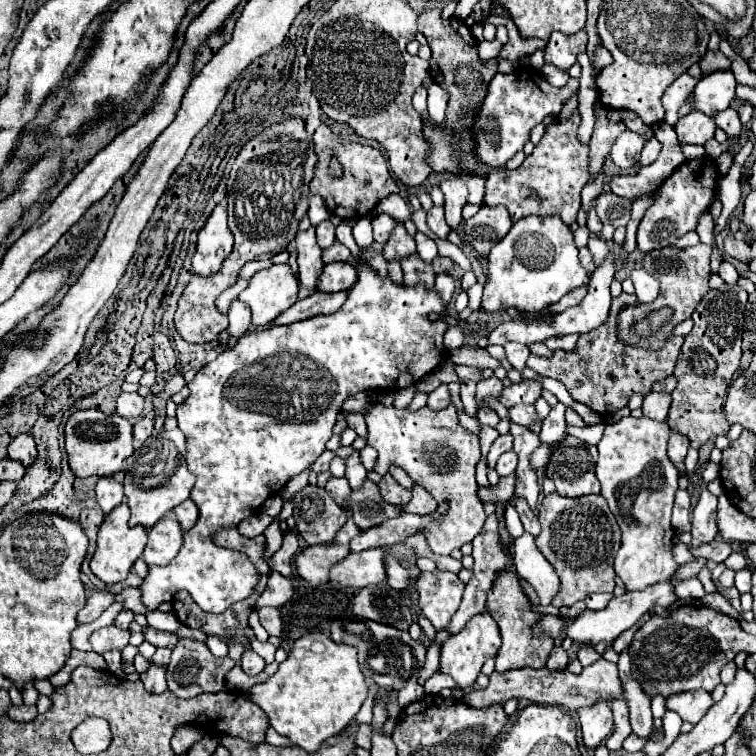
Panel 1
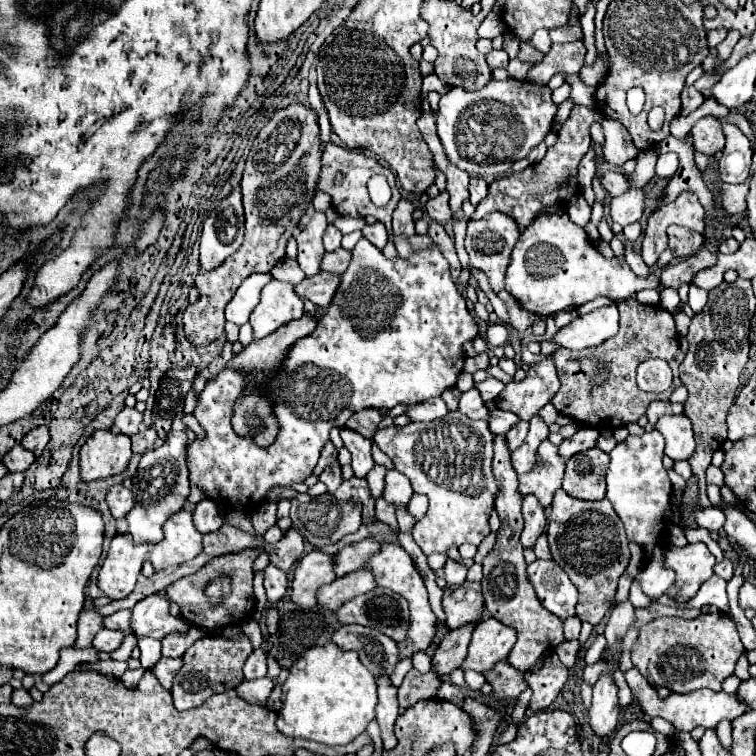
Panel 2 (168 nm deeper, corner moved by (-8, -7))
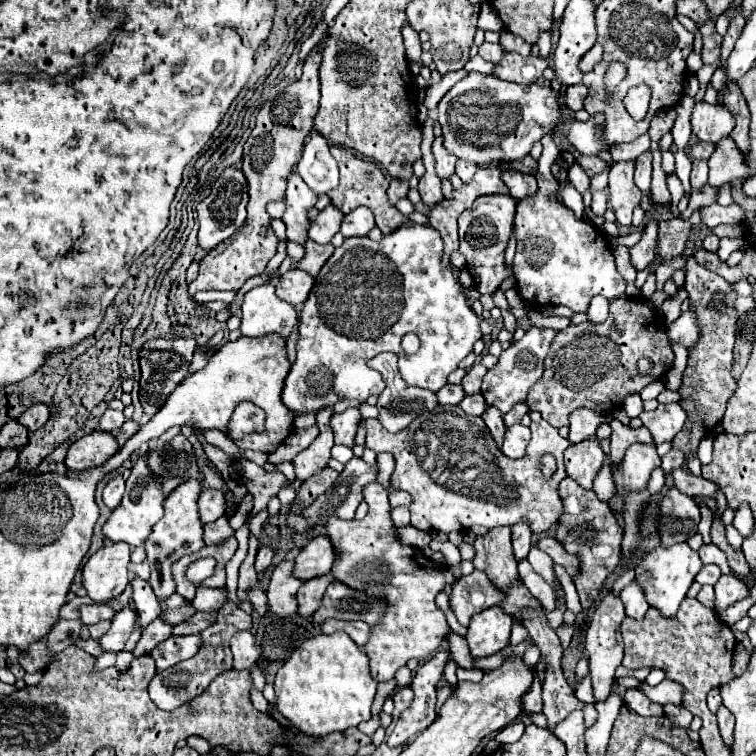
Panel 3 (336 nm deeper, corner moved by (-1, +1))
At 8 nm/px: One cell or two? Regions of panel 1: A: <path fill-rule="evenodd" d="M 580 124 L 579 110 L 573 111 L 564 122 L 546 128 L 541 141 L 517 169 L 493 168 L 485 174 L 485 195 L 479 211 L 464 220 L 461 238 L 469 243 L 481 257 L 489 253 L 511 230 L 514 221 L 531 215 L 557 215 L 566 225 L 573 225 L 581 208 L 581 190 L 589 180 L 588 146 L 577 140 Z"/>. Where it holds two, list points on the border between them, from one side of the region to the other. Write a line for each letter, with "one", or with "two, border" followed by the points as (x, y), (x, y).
A: two, border (483, 204), (491, 206), (501, 204), (513, 221)

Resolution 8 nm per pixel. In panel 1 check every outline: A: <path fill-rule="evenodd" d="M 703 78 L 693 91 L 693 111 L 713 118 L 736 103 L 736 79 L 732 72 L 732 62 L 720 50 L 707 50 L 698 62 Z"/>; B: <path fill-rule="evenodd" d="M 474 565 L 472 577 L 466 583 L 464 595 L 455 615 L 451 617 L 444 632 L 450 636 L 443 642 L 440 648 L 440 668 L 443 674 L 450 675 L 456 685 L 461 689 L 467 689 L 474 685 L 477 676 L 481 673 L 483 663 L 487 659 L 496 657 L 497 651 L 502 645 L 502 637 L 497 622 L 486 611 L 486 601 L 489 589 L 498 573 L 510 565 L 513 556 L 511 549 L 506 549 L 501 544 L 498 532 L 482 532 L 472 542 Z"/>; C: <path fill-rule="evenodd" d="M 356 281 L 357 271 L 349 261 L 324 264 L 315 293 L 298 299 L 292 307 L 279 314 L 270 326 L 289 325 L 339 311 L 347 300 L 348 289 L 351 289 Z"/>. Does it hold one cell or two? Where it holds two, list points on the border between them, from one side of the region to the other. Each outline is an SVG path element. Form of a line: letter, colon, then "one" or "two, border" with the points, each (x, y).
A: two, border (731, 68), (721, 68), (704, 75)
B: two, border (485, 611), (476, 614), (458, 632), (450, 636)
C: two, border (316, 290), (323, 292), (347, 291)

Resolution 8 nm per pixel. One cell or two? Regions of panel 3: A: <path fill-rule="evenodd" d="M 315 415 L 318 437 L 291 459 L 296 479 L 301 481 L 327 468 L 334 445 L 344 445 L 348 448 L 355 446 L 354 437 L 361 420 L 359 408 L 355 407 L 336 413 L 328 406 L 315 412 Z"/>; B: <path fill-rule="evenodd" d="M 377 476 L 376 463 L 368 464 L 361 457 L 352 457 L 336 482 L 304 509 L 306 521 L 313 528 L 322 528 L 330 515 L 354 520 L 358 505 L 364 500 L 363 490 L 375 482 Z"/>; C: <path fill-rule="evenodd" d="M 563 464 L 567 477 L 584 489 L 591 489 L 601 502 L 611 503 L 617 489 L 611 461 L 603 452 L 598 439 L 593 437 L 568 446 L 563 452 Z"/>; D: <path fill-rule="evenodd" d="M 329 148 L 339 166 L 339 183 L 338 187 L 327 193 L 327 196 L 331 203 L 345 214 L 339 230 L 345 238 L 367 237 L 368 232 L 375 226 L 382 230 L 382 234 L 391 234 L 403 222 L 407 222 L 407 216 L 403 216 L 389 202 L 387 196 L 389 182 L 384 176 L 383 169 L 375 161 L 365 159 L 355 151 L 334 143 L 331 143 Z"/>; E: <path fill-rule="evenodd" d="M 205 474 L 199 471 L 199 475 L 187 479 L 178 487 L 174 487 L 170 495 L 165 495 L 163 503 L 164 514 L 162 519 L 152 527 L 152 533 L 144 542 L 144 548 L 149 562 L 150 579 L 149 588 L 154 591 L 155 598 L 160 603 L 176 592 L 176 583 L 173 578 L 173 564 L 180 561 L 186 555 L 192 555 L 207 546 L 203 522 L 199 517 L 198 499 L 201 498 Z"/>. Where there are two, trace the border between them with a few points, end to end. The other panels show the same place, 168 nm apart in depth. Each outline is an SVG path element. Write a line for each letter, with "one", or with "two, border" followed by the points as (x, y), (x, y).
A: two, border (334, 412), (329, 417), (334, 444)
B: one
C: two, border (607, 458), (597, 470), (591, 488)
D: two, border (345, 215), (355, 207), (363, 205), (373, 215), (376, 225)
E: one

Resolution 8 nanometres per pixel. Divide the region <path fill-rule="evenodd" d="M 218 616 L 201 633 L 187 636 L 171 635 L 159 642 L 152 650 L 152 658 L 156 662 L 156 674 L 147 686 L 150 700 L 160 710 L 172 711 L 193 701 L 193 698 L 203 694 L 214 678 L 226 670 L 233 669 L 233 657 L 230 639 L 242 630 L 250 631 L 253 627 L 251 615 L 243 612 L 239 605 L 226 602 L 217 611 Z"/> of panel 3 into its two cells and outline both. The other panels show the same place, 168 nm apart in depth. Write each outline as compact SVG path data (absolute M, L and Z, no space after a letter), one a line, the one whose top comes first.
M229 601L218 609L217 614L214 624L210 624L201 632L203 644L194 657L172 666L170 669L156 671L150 680L147 686L149 697L160 710L172 711L186 705L193 701L193 698L203 694L214 678L222 675L226 670L233 669L230 639L242 630L250 631L253 627L252 617L243 612L239 605Z
M201 633L188 634L187 636L171 635L159 642L152 650L152 658L156 662L157 671L167 670L176 664L192 658L198 653L203 644Z

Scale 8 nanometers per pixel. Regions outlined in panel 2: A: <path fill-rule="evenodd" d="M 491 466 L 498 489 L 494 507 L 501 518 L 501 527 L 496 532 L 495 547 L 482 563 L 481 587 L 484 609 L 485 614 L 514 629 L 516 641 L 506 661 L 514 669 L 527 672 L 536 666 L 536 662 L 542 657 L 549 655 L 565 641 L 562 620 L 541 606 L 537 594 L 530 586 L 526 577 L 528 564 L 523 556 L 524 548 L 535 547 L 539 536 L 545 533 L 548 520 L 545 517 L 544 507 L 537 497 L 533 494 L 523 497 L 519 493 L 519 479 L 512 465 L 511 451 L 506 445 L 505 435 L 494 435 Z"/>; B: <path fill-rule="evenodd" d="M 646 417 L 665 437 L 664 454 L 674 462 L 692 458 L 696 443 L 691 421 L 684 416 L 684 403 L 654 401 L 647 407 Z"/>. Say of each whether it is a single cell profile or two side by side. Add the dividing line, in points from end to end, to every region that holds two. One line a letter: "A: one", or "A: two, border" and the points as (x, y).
A: two, border (524, 497), (521, 500), (523, 526), (520, 534), (520, 543), (524, 547)
B: two, border (683, 414), (665, 414), (654, 426)

